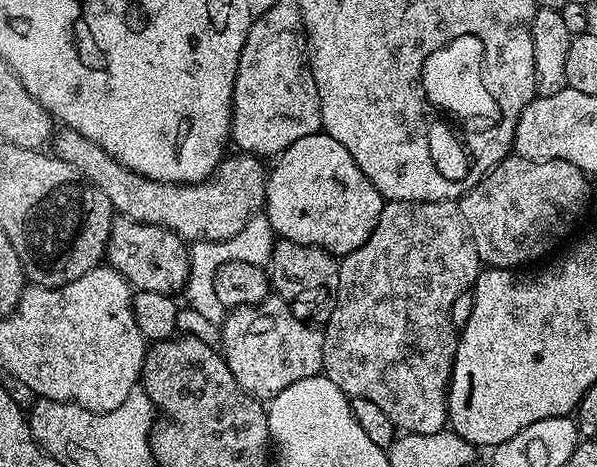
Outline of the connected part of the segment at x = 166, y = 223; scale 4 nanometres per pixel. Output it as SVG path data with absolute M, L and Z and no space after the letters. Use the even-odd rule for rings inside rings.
M64 127L61 132L54 139L55 154L59 159L78 169L84 179L98 185L98 189L106 193L117 216L132 219L135 223L164 227L185 241L205 239L208 243L220 245L225 239L234 237L234 233L238 233L242 225L246 225L246 221L250 221L250 217L263 208L268 177L266 167L260 164L263 162L257 156L229 154L220 160L216 174L201 183L163 183L126 169L126 165L94 145L90 137L82 137L82 133L69 127Z

